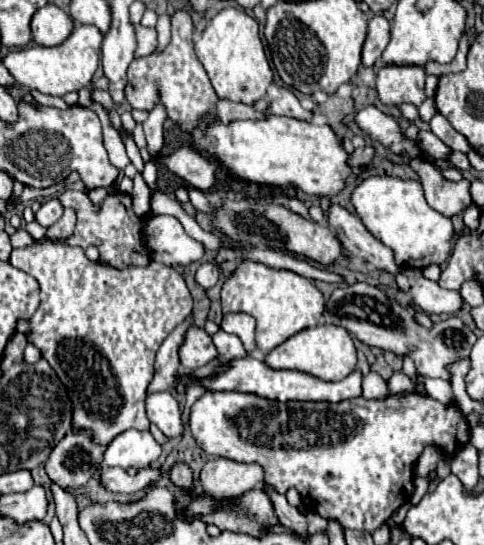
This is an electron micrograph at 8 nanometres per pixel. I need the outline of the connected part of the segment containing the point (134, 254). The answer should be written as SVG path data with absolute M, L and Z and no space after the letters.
M66 190L58 196L58 200L64 208L76 210L78 220L76 220L74 234L68 238L70 246L88 248L88 246L94 244L100 250L100 262L116 266L116 268L126 268L128 264L136 264L136 266L150 264L150 254L146 252L146 246L142 244L142 228L146 226L146 220L150 220L154 216L152 210L144 218L136 216L134 210L132 210L132 198L128 198L126 194L120 194L120 192L110 194L104 200L102 208L98 208L98 210L94 210L86 192Z

